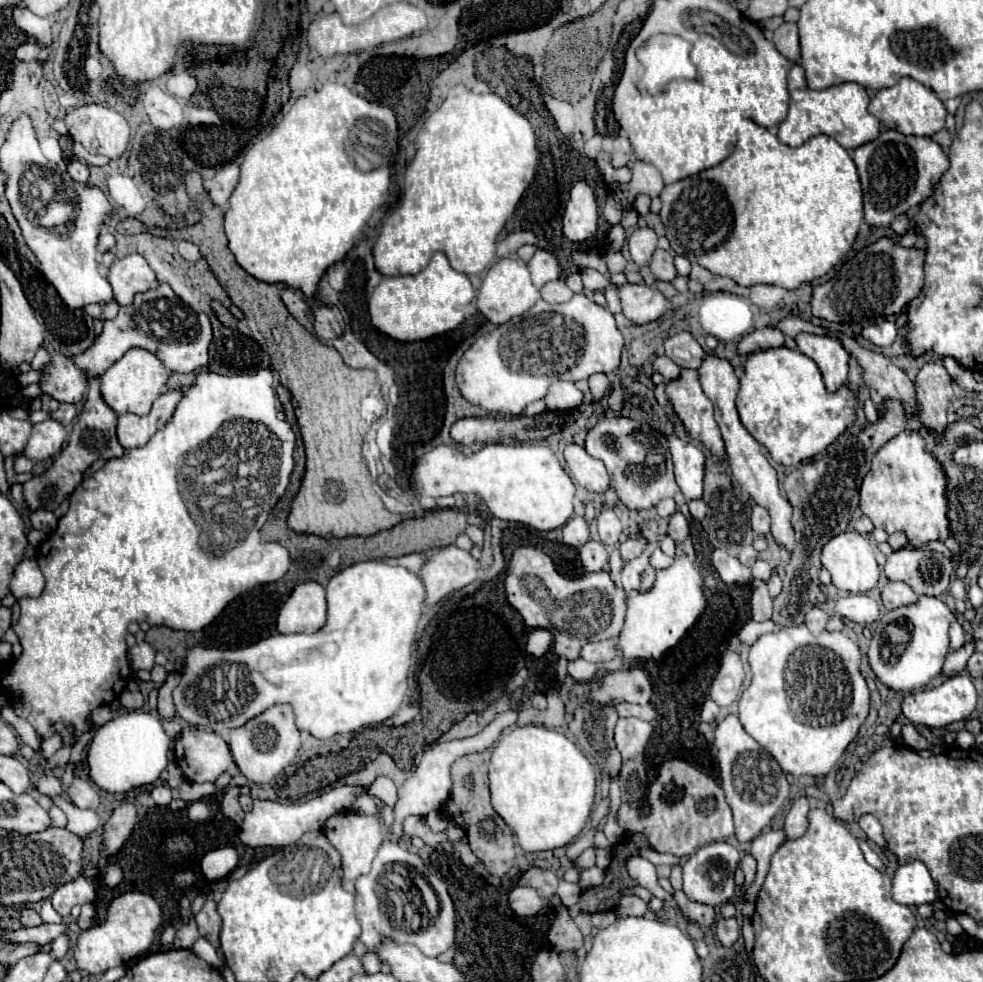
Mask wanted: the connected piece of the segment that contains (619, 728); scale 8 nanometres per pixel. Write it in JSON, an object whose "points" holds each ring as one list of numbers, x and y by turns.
{"points":[[621,717,617,721,615,743,623,761,629,761,645,751,645,745,649,741,649,731,653,731,653,725,637,717]]}

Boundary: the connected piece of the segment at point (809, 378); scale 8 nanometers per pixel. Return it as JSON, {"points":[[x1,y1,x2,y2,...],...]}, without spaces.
{"points":[[787,347,755,351,745,361,737,411,745,429,781,465,797,465,825,451,853,421,855,397,843,385,837,393,827,393,819,367,799,351]]}

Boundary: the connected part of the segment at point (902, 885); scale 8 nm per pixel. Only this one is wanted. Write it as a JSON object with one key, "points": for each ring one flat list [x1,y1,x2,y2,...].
{"points":[[921,861,901,865,893,875,893,899,897,903,917,907,937,899,937,885]]}

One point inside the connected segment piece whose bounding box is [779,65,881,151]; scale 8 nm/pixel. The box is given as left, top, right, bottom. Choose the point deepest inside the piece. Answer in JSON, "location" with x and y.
{"location":[840,111]}

